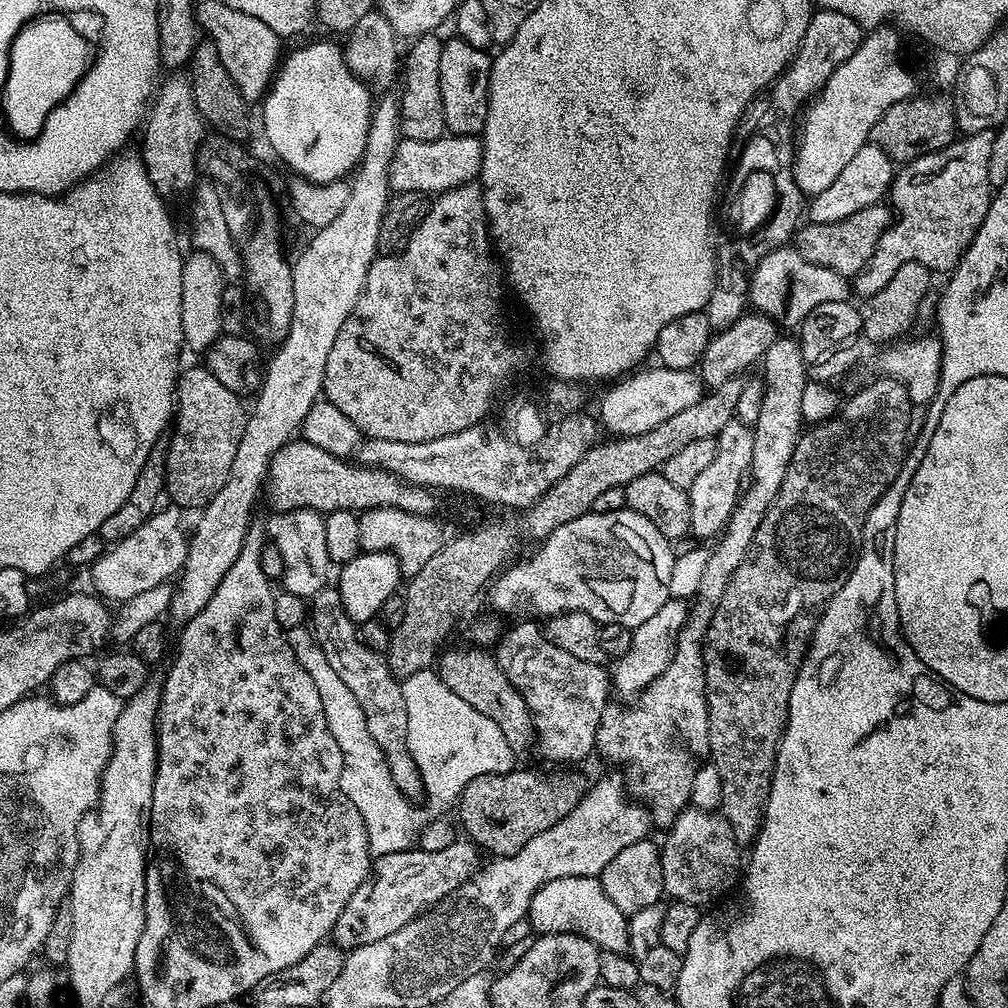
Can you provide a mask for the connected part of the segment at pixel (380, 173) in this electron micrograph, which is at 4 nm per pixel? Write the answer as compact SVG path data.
M388 90L381 96L384 97L375 101L372 110L366 150L351 177L346 206L339 211L334 222L311 233L312 241L291 265L293 321L284 340L279 341L277 348L280 349L263 369L260 387L254 396L256 405L247 413L230 474L226 474L222 490L210 498L205 508L199 509L196 529L191 529L186 562L178 573L180 584L175 589L170 609L170 616L177 620L177 625L187 624L198 610L202 610L202 606L206 606L206 602L210 602L210 598L214 598L218 582L222 582L222 578L226 578L226 570L234 566L234 558L238 558L238 550L242 550L242 542L246 542L246 534L253 523L256 495L259 492L261 495L268 477L268 466L276 451L299 433L300 423L306 418L310 406L321 399L326 358L330 358L338 330L342 330L346 318L350 318L356 309L368 267L378 255L378 226L382 226L382 214L390 199L388 171L394 150L402 139L400 93Z

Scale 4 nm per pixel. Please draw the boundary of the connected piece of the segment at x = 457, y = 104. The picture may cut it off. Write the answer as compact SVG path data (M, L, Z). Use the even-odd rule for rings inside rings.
M452 36L443 43L439 62L439 89L442 90L445 131L449 135L481 135L488 109L489 70L492 60L485 49L470 46L460 37Z

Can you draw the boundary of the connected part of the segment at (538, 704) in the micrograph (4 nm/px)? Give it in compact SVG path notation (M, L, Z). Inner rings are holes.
M516 624L499 637L494 648L496 664L516 687L526 702L536 727L535 747L556 766L576 766L579 760L593 755L598 726L605 708L609 707L610 676L598 664L582 662L554 646L536 624Z

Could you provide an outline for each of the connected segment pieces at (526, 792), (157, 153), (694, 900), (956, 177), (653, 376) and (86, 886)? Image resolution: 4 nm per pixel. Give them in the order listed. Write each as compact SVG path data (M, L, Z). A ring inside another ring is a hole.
M514 768L500 774L479 775L463 788L456 803L457 821L476 846L495 857L517 853L534 835L556 825L580 804L588 782L574 770L560 770L547 780L530 770Z
M172 74L160 88L156 96L156 105L148 116L148 125L144 128L144 165L148 168L150 182L165 198L187 193L197 183L196 151L200 141L206 135L206 124L195 108L191 87L185 87L185 77Z
M685 807L683 812L677 814L667 832L668 837L662 840L660 861L662 862L664 891L669 897L672 895L671 899L673 901L681 900L687 904L705 906L704 904L710 903L711 900L718 899L723 892L730 891L735 880L737 883L742 872L741 845L719 811L707 812L701 808Z
M992 132L961 135L942 150L919 156L895 173L890 189L894 219L876 244L870 262L854 278L854 292L867 298L878 294L898 266L918 262L933 273L951 273L978 234L994 195L992 178Z
M663 366L642 368L621 380L615 381L600 404L601 427L615 437L641 435L664 423L679 411L694 406L704 395L700 375L693 369L670 370ZM648 368L648 369L647 369Z
M150 682L138 694L123 701L112 731L112 753L100 776L100 798L78 826L80 857L72 875L70 899L73 904L74 932L66 970L72 992L80 1004L98 1006L114 986L129 979L133 971L138 938L144 929L144 874L150 863L150 828L154 778L158 759L158 717L161 685Z

